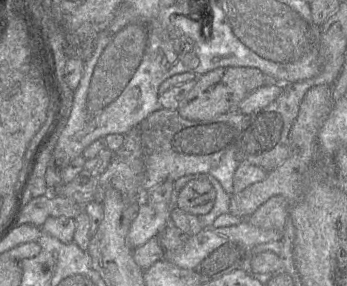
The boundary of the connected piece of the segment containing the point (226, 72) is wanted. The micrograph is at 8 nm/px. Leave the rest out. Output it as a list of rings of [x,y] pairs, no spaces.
[[[227,66],[209,71],[195,80],[194,88],[180,102],[177,111],[188,120],[210,120],[229,109],[266,84],[265,74],[255,67]]]

